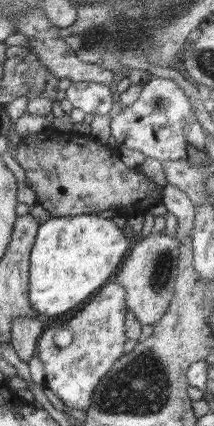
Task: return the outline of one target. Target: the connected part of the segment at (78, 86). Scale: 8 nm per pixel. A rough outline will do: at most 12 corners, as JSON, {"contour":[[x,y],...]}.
{"contour":[[72,82],[65,97],[77,109],[109,115],[113,87]]}

